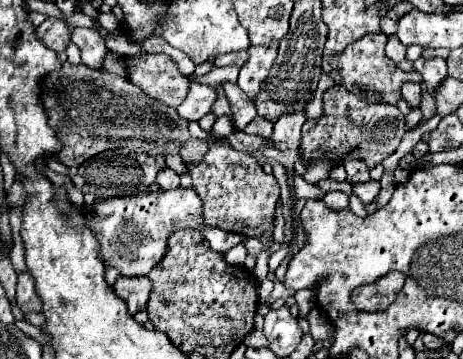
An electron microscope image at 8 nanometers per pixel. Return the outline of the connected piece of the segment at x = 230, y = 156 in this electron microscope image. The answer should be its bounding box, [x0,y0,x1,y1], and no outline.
[187,136,279,280]

